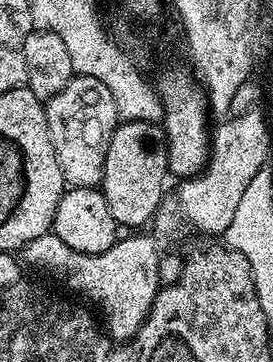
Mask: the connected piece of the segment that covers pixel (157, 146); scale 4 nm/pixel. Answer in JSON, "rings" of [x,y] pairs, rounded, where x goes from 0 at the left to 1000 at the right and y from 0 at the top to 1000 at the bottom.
{"rings":[[[520,331],[432,340],[392,403],[377,492],[363,511],[363,528],[392,558],[392,580],[407,580],[407,602],[421,602],[432,622],[458,627],[462,619],[473,635],[542,622],[608,539],[604,486],[619,483],[619,390],[604,384],[601,351]]]}

